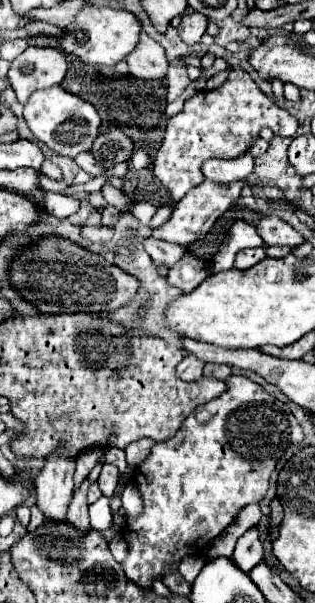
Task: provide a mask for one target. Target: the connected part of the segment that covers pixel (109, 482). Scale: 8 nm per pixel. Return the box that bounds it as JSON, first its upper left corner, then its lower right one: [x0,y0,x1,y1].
[99,464,119,496]

